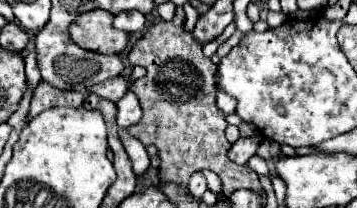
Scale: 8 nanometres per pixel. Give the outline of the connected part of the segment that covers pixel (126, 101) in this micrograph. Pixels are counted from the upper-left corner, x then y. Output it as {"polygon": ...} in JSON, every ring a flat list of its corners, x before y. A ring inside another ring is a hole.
{"polygon":[[133,92,125,94,121,102,115,102,115,106,117,106,117,126,119,128,129,128,141,120,141,106]]}

